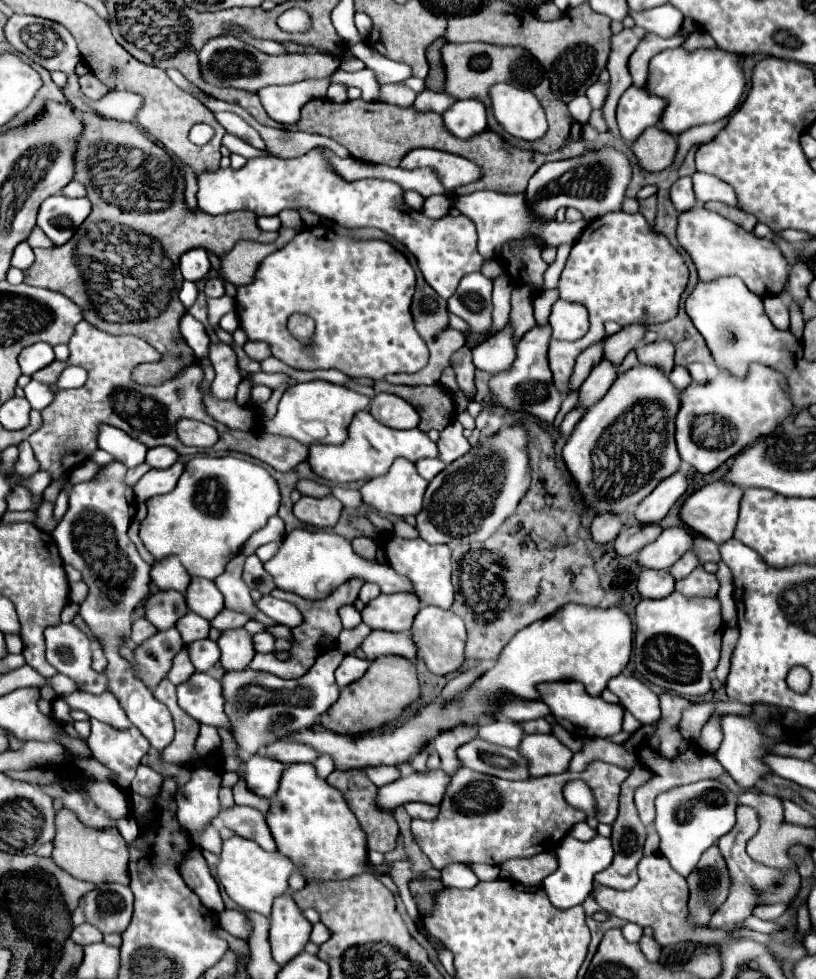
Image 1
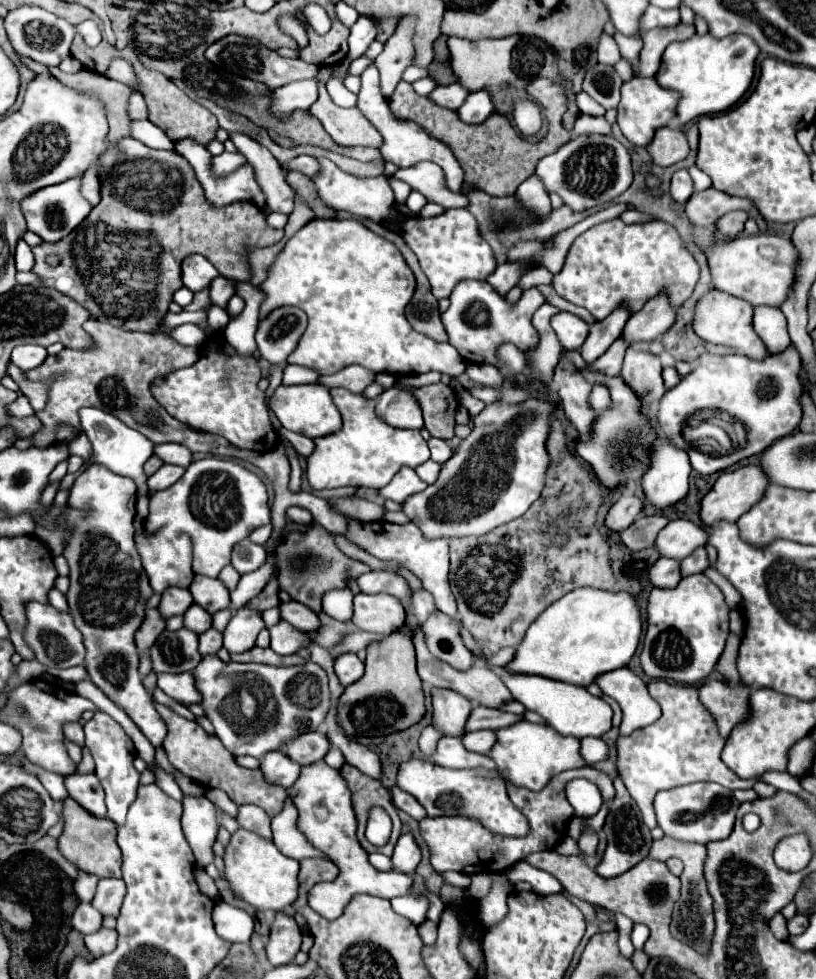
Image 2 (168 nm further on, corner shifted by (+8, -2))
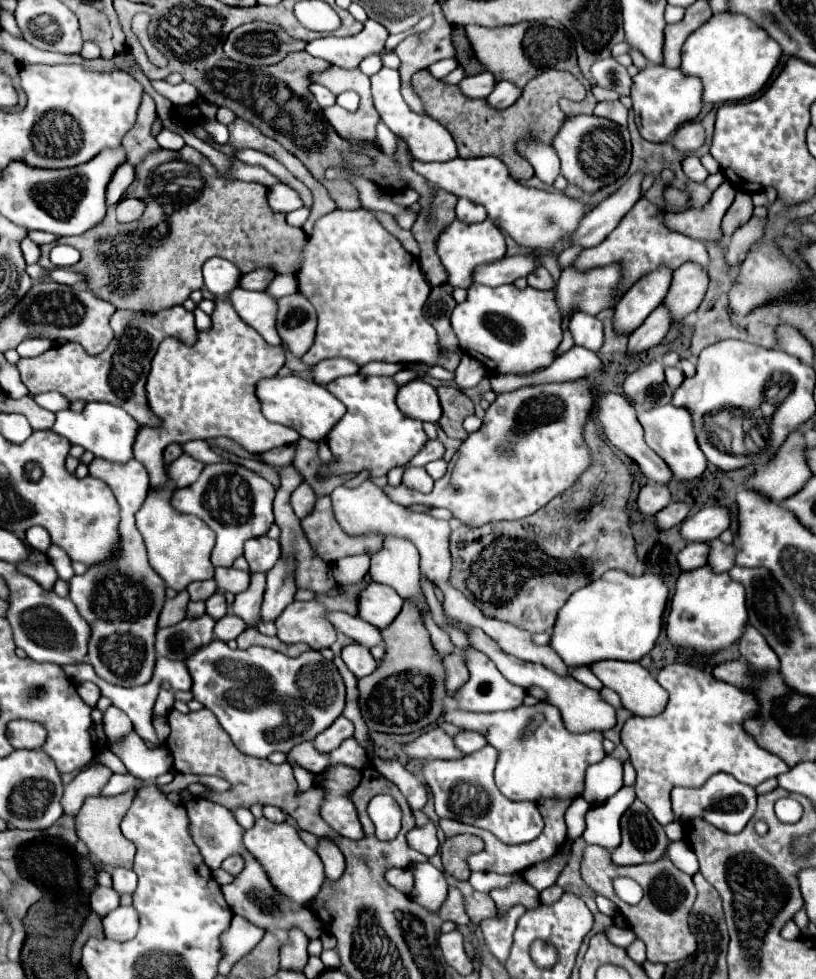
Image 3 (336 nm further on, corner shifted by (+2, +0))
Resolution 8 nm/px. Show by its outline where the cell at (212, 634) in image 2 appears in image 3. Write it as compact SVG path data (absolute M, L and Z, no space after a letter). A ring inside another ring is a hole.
M226 614L224 618L220 618L214 626L214 638L222 640L222 642L230 642L234 640L238 634L242 634L246 630L246 624L234 616L234 614Z

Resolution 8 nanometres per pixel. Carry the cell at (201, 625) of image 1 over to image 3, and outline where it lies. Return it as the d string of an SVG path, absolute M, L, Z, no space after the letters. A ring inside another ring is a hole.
M218 592L206 600L206 614L214 620L220 620L226 614L226 600Z

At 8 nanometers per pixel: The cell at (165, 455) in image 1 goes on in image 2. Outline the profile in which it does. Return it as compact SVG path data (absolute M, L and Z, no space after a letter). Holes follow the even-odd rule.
M174 442L172 444L158 444L154 448L154 454L160 456L168 464L178 464L178 466L184 466L184 468L188 468L190 462L192 462L192 452L186 446L174 444Z

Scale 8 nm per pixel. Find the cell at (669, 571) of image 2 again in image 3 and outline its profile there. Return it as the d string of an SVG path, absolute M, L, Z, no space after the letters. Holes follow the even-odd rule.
M688 544L678 556L678 568L684 572L704 566L706 564L706 556L708 556L708 544Z

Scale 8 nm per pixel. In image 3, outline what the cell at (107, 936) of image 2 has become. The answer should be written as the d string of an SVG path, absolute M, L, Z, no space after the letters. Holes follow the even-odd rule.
M118 906L112 910L104 920L104 936L110 940L130 940L138 932L138 920L136 920L136 910L132 906Z

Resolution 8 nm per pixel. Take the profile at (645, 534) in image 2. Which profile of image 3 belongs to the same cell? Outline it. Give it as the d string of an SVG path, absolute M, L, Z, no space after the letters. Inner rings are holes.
M670 502L666 508L654 514L654 524L658 530L668 530L678 526L688 514L688 506L684 502Z

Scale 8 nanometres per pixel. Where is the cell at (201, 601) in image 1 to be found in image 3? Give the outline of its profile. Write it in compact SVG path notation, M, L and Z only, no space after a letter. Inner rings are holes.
M214 568L214 582L220 594L240 594L250 584L250 572L240 572L234 568Z

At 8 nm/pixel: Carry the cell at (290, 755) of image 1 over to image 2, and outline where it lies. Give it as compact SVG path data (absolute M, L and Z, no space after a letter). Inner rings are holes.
M310 732L310 734L302 734L294 740L290 740L282 752L288 754L294 762L306 766L312 762L318 762L326 756L326 752L330 750L330 740L326 738L324 732Z

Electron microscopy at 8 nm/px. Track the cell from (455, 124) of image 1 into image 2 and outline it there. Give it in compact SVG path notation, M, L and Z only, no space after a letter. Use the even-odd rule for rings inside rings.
M486 90L472 92L466 98L466 102L458 108L460 118L464 122L468 122L468 124L480 124L480 122L484 122L492 112L494 112L494 102L492 102L490 94L486 94Z

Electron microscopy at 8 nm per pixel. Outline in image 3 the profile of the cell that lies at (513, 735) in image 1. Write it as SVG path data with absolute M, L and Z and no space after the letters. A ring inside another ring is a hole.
M464 730L464 732L460 732L460 734L454 736L454 744L456 744L464 754L472 754L472 752L484 748L488 742L486 742L486 738L484 738L480 732Z

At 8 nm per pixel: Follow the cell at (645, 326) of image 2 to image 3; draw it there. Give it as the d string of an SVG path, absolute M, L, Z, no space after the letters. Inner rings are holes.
M684 264L678 270L674 270L668 294L662 300L662 306L668 308L672 324L684 320L684 316L692 314L706 292L708 286L708 274L698 264Z

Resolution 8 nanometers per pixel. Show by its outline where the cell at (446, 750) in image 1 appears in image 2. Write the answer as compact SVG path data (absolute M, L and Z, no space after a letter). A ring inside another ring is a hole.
M432 688L432 706L434 706L434 726L448 736L462 736L464 724L470 716L472 702L462 698L454 690Z

